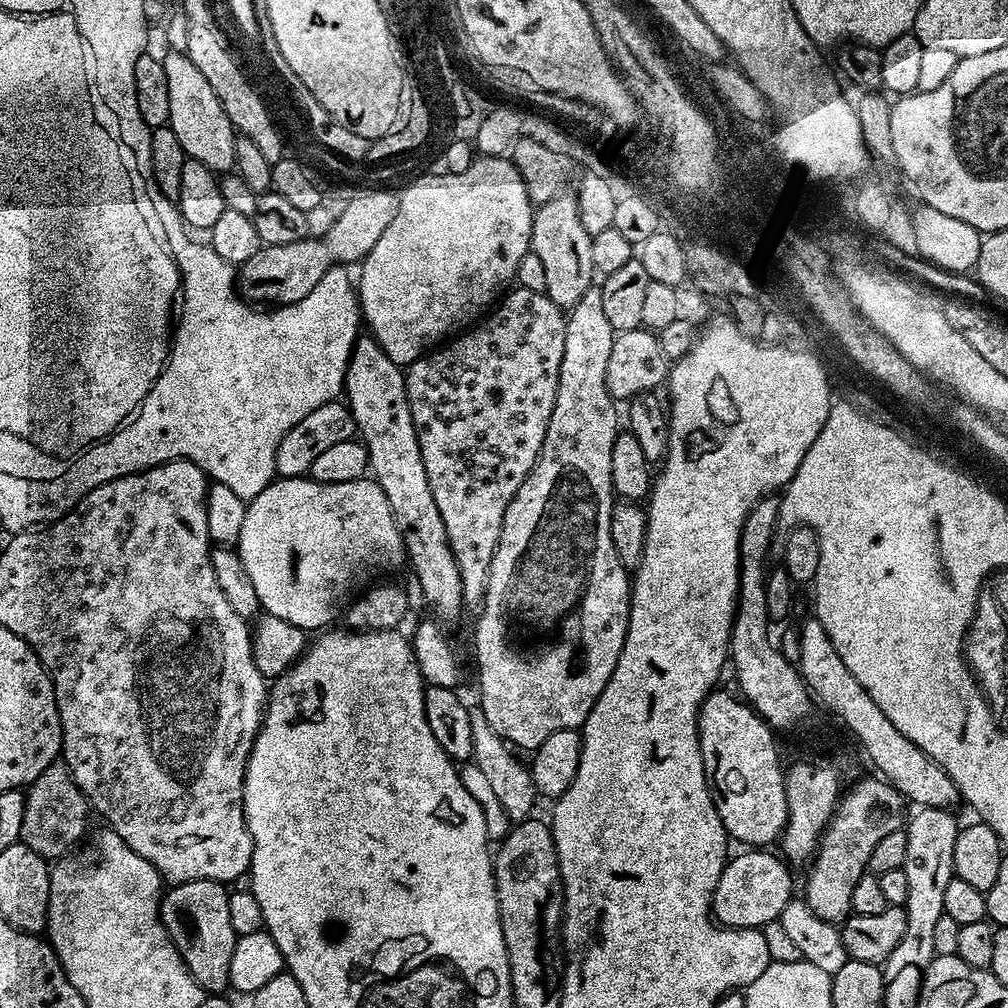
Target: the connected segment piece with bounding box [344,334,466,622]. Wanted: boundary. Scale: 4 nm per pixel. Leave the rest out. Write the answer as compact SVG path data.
M371 334L356 337L356 345L352 347L352 356L348 360L348 369L344 375L344 392L348 409L356 423L359 439L368 451L368 466L371 479L386 494L386 502L390 502L390 510L394 514L394 522L404 539L404 550L407 563L412 564L411 575L422 586L424 603L437 621L456 620L460 611L466 608L464 587L458 570L458 562L454 558L454 550L450 550L450 542L446 534L446 525L442 523L442 514L438 514L438 506L434 506L434 494L430 490L430 482L426 478L426 466L422 466L422 450L418 450L418 434L414 430L414 422L408 405L408 395L404 385L405 373L401 365L389 358L386 350Z

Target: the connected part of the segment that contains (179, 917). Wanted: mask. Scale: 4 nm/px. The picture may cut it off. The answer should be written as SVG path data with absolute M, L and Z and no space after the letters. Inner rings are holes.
M195 880L185 884L169 887L163 893L158 904L158 915L168 939L174 942L178 954L186 962L190 974L204 987L205 993L224 994L229 991L230 985L230 954L234 954L236 945L236 931L230 924L230 902L228 901L229 889L218 880Z

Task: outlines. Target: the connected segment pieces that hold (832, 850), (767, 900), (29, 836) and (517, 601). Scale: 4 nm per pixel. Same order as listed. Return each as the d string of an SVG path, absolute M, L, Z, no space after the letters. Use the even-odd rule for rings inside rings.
M883 778L860 780L849 787L840 797L832 821L820 835L820 846L810 861L808 872L808 893L806 899L810 910L818 918L839 925L852 912L852 895L858 878L868 872L870 853L886 834L901 831L906 824L906 801L894 786Z
M740 850L725 863L712 895L712 914L725 928L759 928L775 925L782 910L793 900L792 876L789 865L772 850Z
M54 762L26 790L19 841L44 859L59 859L85 832L88 812L89 802L74 783L67 765Z
M591 286L578 298L576 304L567 313L564 329L566 342L562 350L562 366L558 370L558 394L554 398L554 410L546 426L546 438L542 442L542 450L530 474L522 482L522 486L518 486L518 494L514 494L510 506L506 506L502 534L498 538L498 546L490 562L484 599L478 608L480 617L476 620L476 668L480 671L478 705L485 712L487 721L501 739L517 749L520 747L528 748L527 750L535 750L538 746L542 746L542 742L546 742L550 734L558 734L558 730L579 729L583 725L594 702L598 702L606 682L610 682L610 674L614 674L614 666L618 662L618 654L622 654L622 646L628 629L630 572L622 566L614 550L614 542L610 538L610 514L614 503L610 478L610 454L614 450L614 438L618 431L618 425L616 425L618 404L613 400L606 386L606 362L610 358L614 333L610 322L606 319L606 313L602 310L602 294L599 287Z

